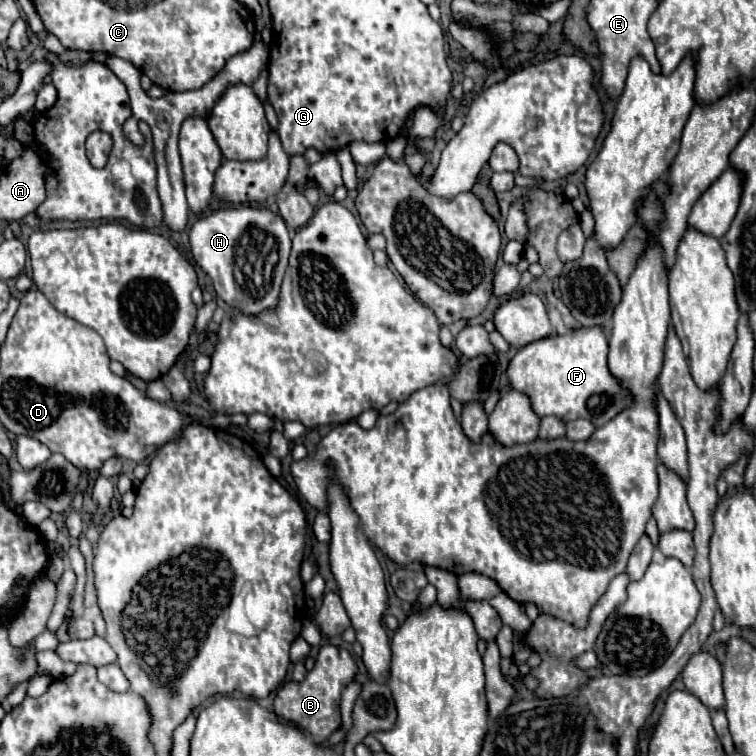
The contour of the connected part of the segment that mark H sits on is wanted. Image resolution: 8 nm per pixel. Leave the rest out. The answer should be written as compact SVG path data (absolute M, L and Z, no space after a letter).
M248 205L220 209L192 225L190 247L194 261L212 279L218 297L230 307L246 315L258 315L278 305L290 253L290 235L280 215Z

